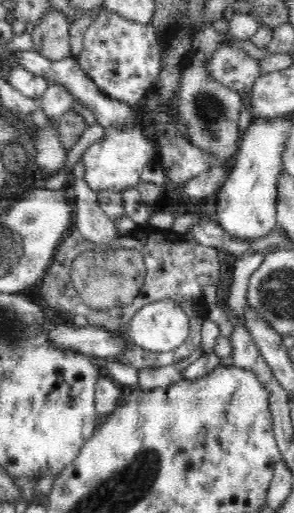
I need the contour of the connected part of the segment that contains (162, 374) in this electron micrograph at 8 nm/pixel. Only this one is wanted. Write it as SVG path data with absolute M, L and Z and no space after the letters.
M199 347L192 355L186 359L174 362L168 367L158 369L141 369L136 371L137 387L140 389L159 389L159 387L169 387L171 383L177 383L184 379L183 370L191 363L194 363L203 355L203 350Z

